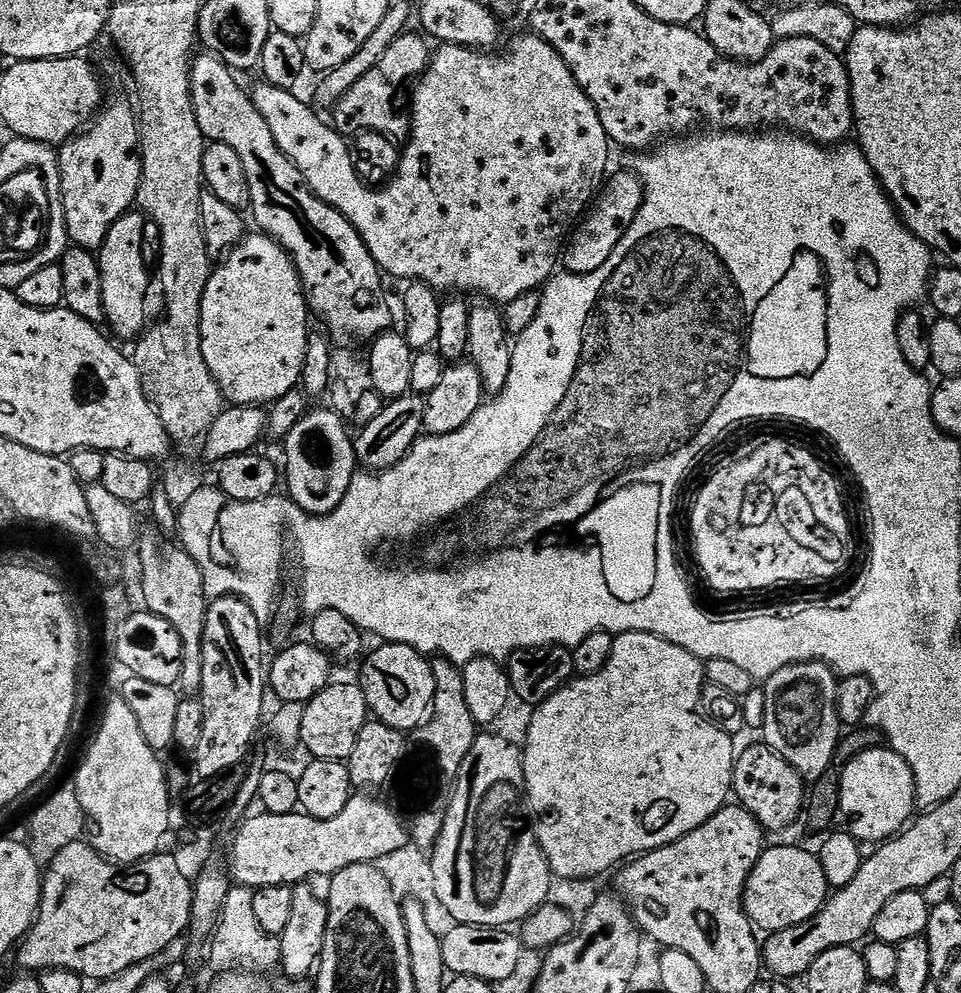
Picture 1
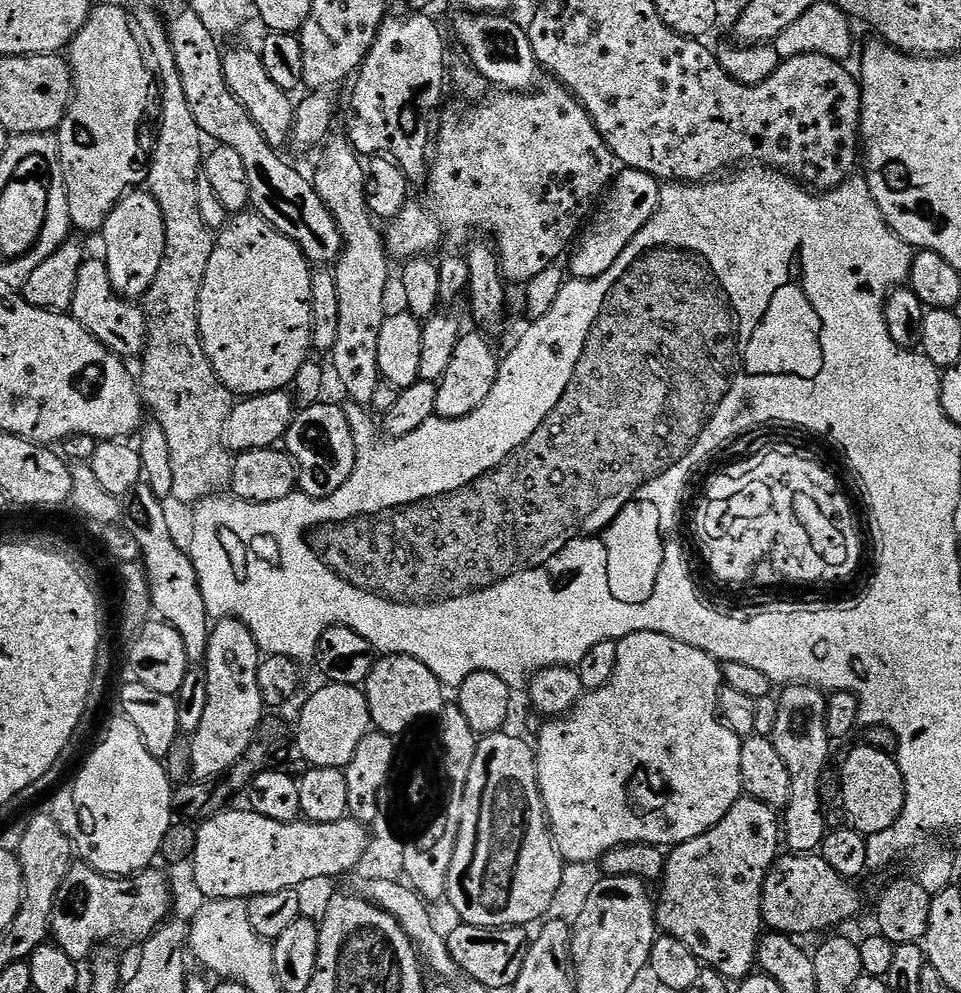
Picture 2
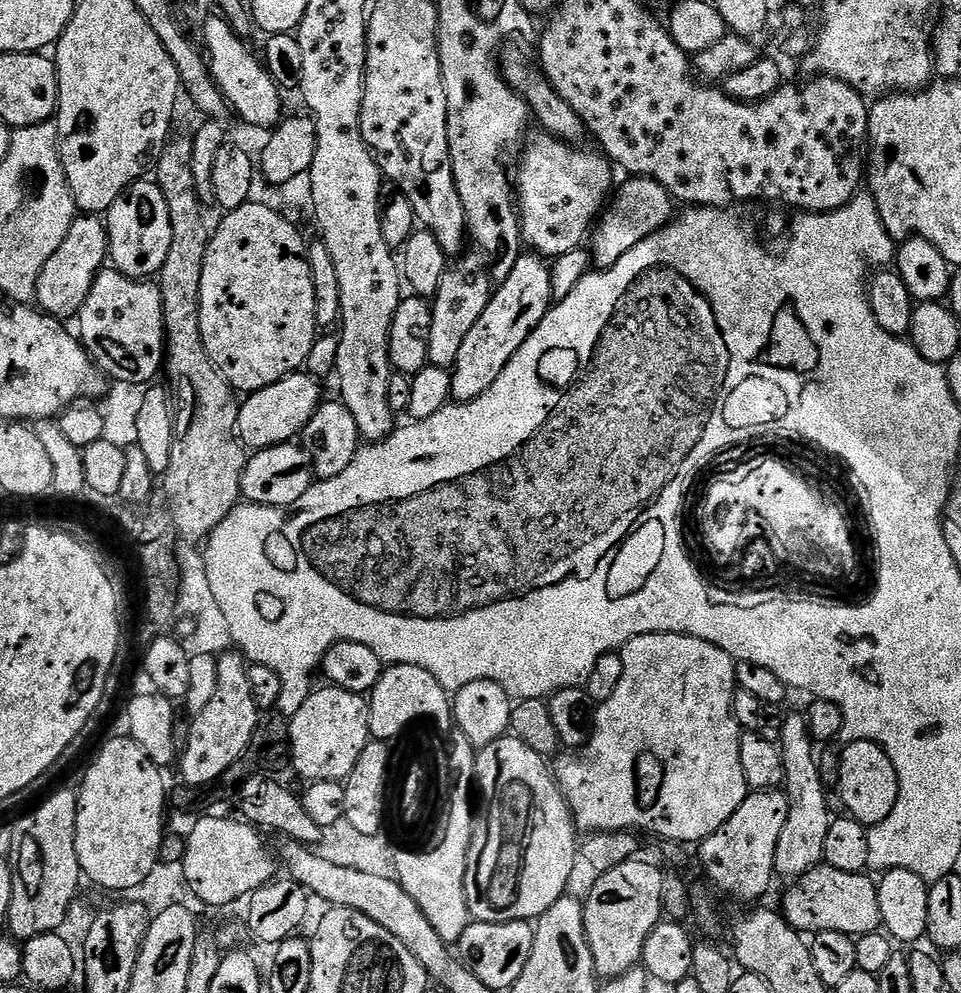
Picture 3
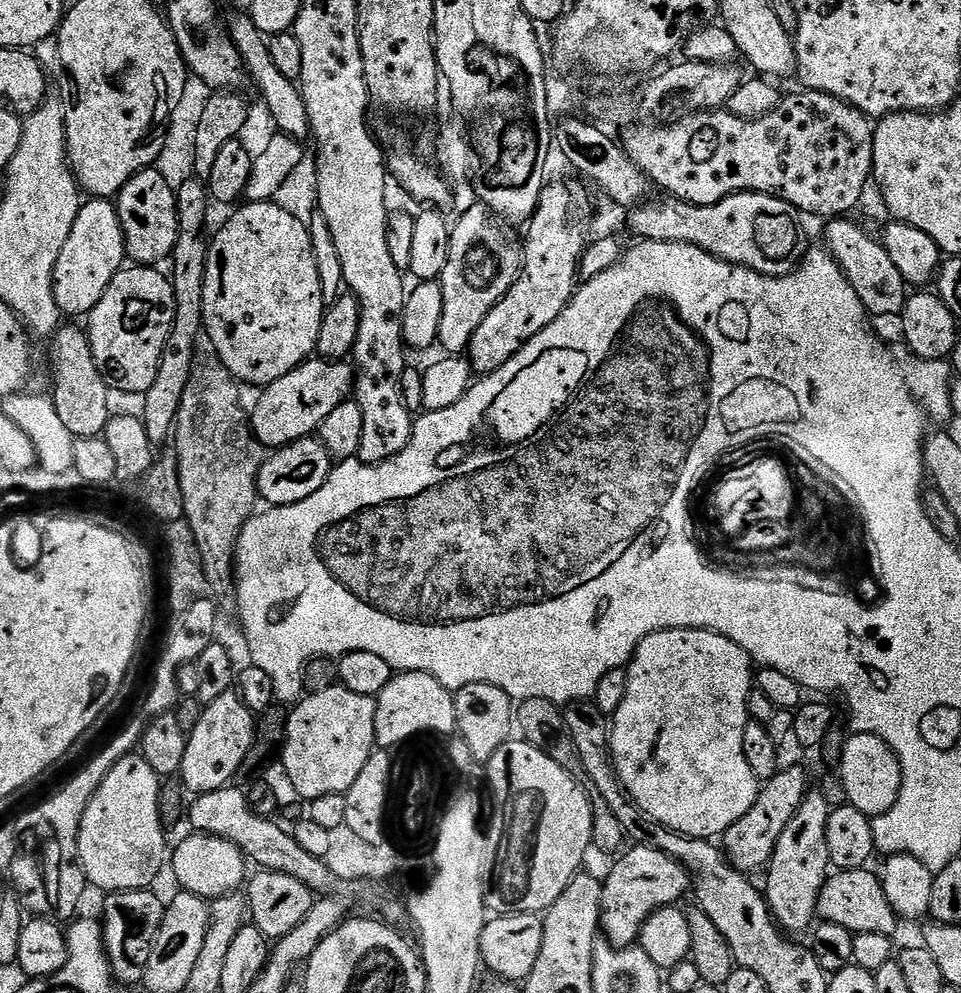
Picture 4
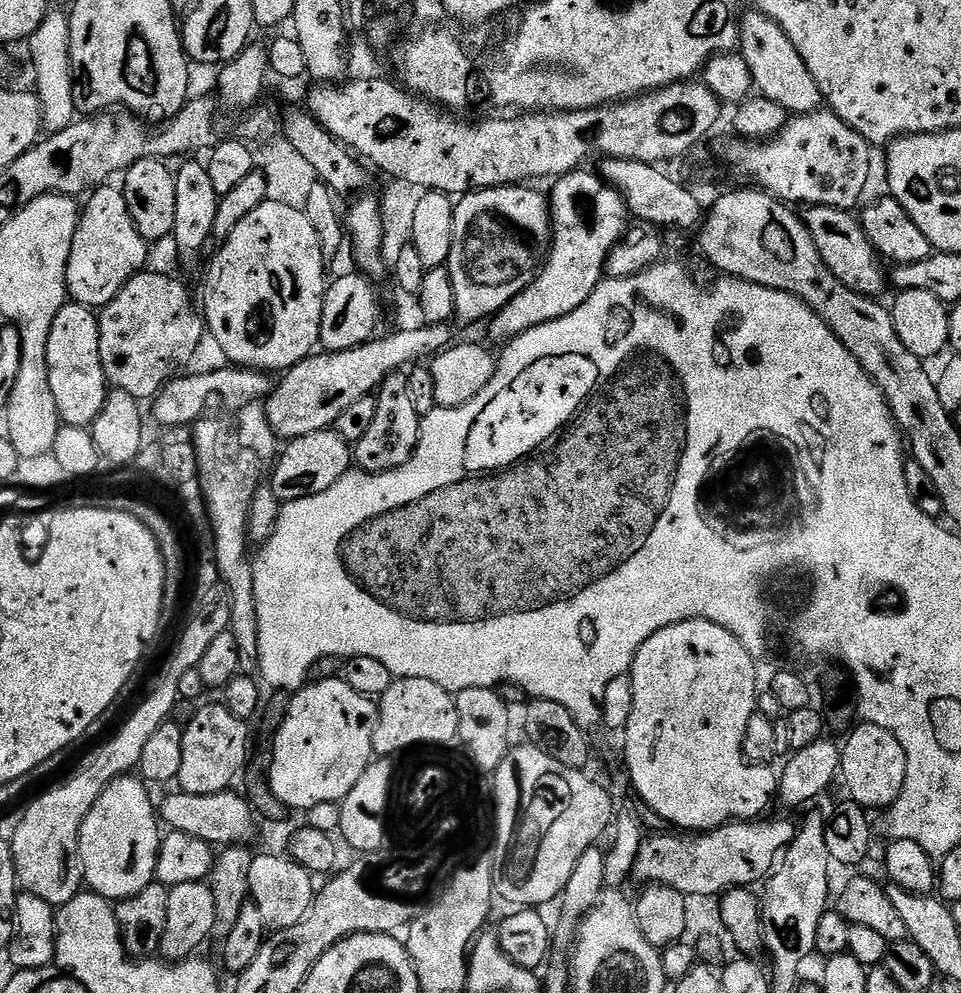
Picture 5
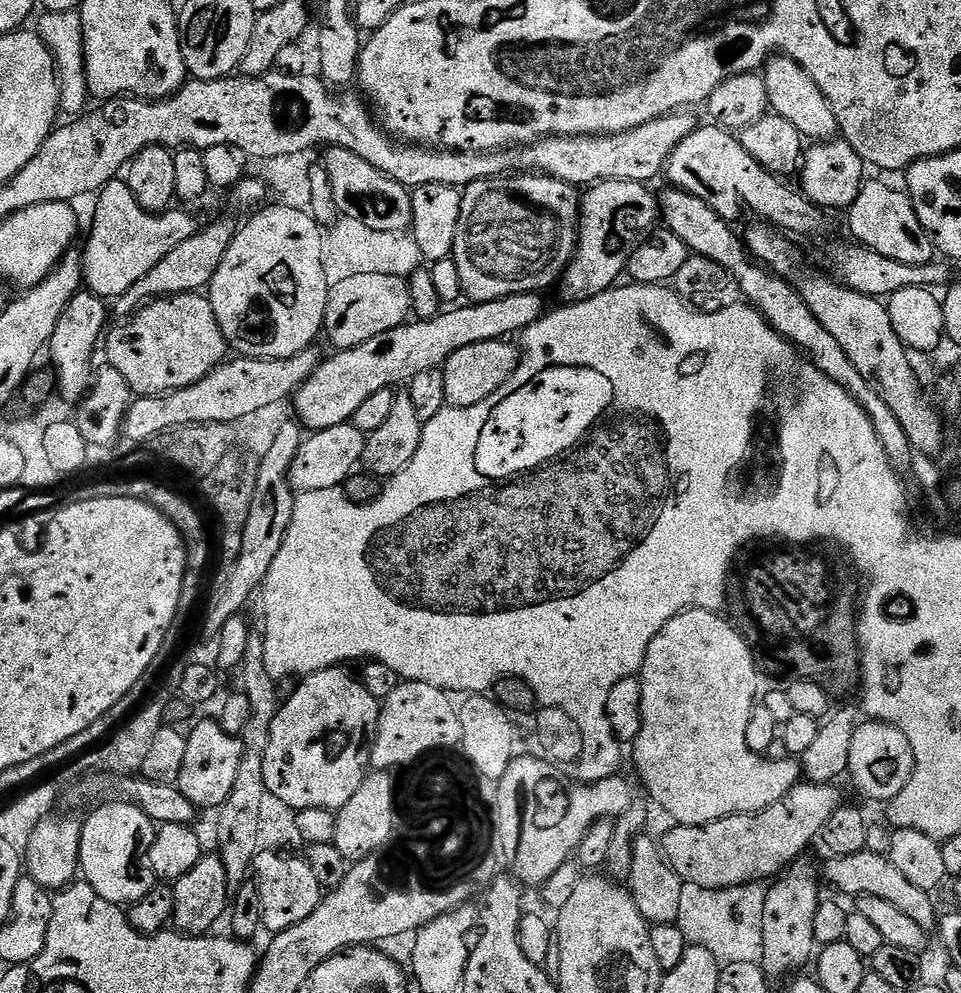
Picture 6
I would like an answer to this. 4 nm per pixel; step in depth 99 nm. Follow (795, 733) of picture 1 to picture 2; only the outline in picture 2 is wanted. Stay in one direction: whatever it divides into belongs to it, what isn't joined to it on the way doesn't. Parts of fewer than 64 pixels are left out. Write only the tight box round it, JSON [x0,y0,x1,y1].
[770,683,829,854]

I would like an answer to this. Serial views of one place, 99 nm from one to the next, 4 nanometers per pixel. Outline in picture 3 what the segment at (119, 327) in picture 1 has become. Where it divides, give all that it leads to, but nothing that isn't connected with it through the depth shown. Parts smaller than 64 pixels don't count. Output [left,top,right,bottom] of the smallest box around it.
[106,179,172,280]

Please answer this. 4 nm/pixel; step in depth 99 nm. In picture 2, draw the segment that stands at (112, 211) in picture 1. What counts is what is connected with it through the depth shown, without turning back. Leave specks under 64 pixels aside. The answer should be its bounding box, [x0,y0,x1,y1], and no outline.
[58,3,154,233]

